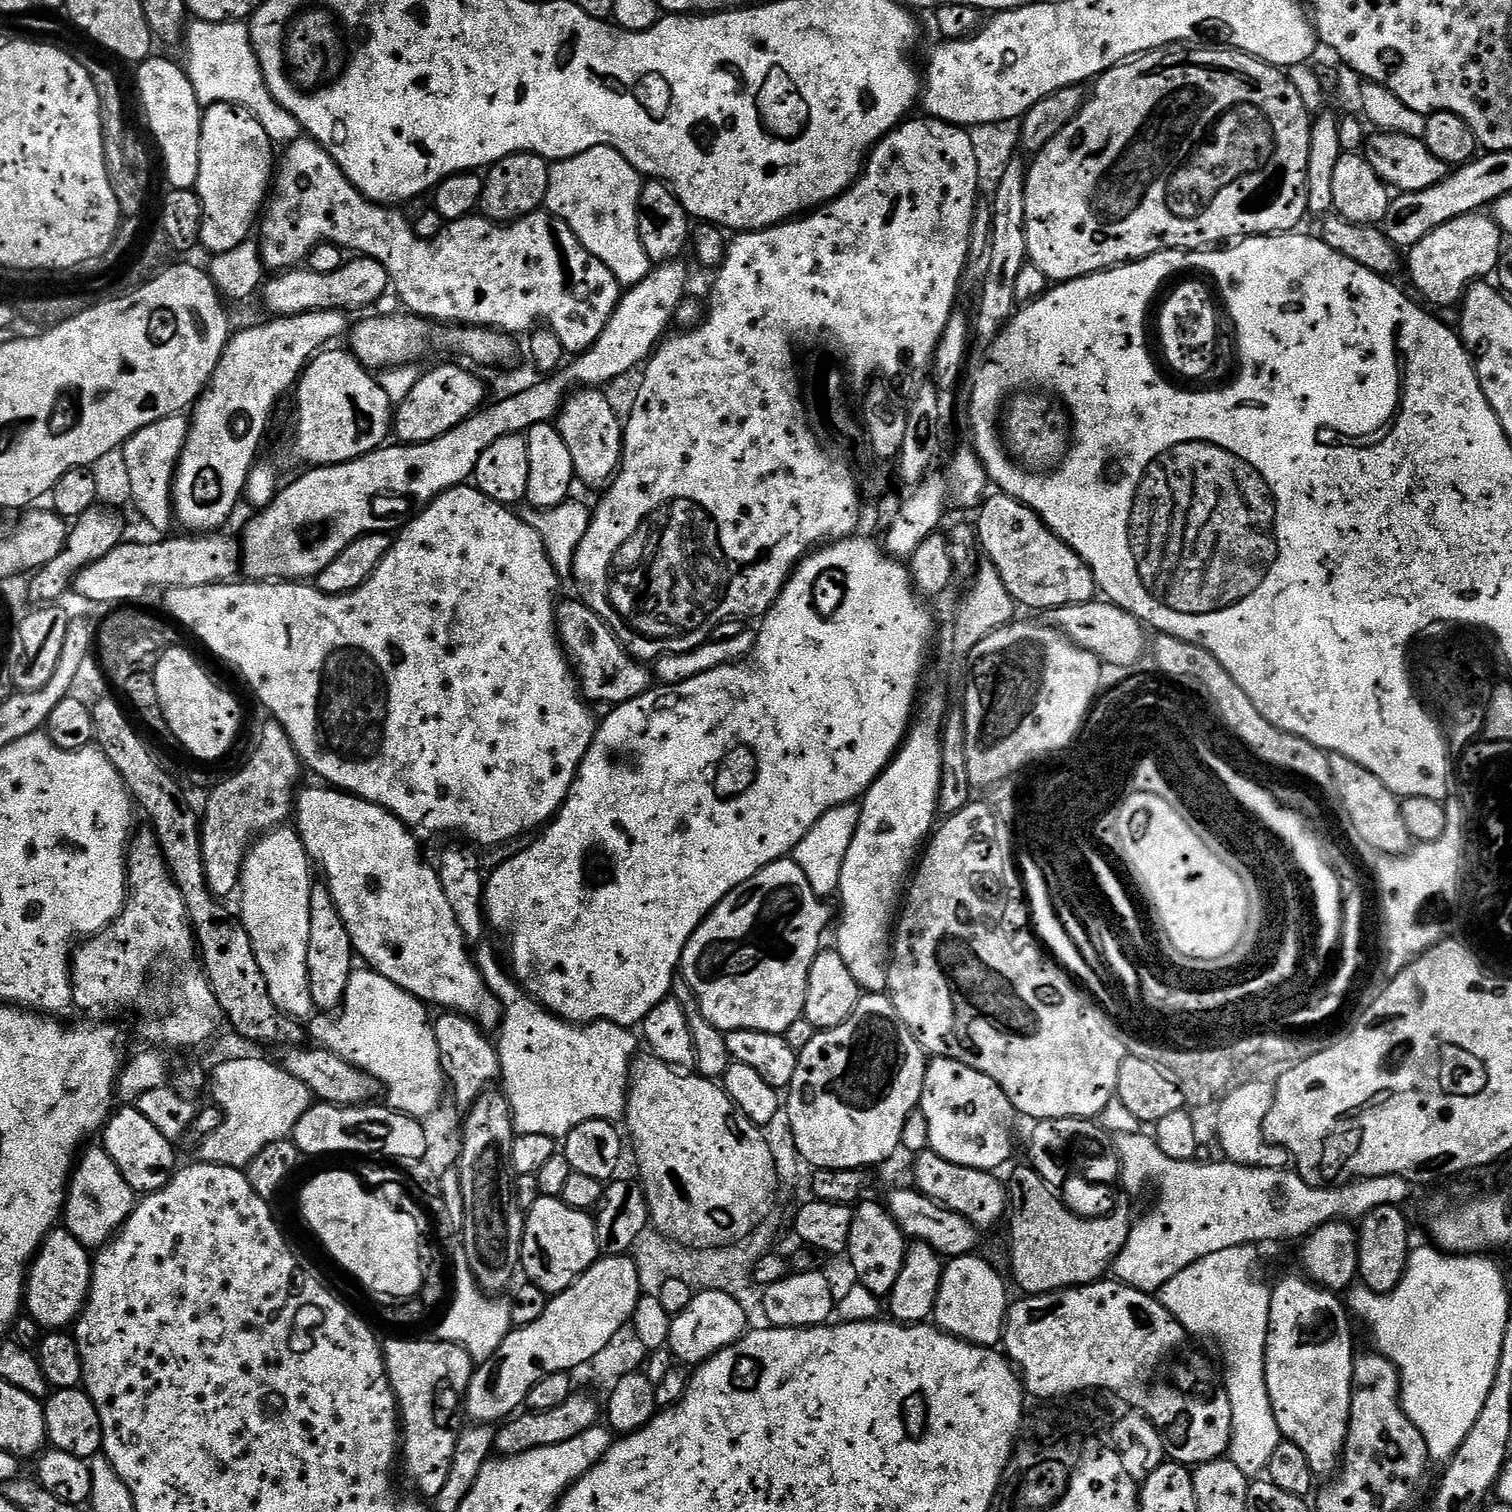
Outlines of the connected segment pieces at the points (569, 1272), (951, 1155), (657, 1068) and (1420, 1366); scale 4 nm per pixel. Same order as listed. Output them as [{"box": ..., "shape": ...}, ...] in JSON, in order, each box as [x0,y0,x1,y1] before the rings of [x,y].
[{"box":[519,1196,600,1294],"shape":[[[541,1196],[526,1213],[519,1267],[546,1294],[565,1292],[600,1255],[596,1222],[589,1213],[574,1210],[554,1196]]]},{"box":[919,1056,1018,1172],"shape":[[[945,1056],[933,1059],[926,1070],[924,1089],[920,1099],[919,1111],[926,1114],[926,1122],[930,1125],[928,1148],[937,1152],[946,1162],[954,1162],[958,1166],[977,1168],[983,1172],[1000,1170],[1012,1156],[1012,1127],[1018,1121],[1016,1107],[1006,1098],[1002,1086],[994,1082],[986,1074],[974,1070],[957,1060]]]},{"box":[622,1054,778,1250],"shape":[[[651,1054],[637,1055],[632,1062],[632,1074],[628,1081],[628,1105],[624,1108],[622,1120],[623,1123],[628,1123],[626,1136],[630,1141],[631,1151],[632,1148],[636,1151],[636,1168],[640,1171],[638,1183],[644,1189],[644,1197],[648,1203],[648,1218],[655,1231],[693,1250],[723,1249],[725,1246],[735,1244],[737,1240],[748,1236],[761,1221],[769,1219],[771,1212],[768,1211],[772,1208],[772,1199],[775,1198],[776,1194],[778,1195],[775,1160],[770,1152],[770,1146],[763,1138],[761,1125],[750,1122],[750,1118],[746,1118],[746,1114],[742,1114],[742,1110],[738,1110],[738,1106],[724,1093],[723,1087],[715,1079],[705,1078],[699,1074],[678,1074],[677,1069],[662,1062],[657,1056]]]},{"box":[1346,1246,1510,1462],"shape":[[[1427,1246],[1428,1248],[1413,1247],[1408,1253],[1408,1261],[1401,1274],[1401,1280],[1394,1286],[1392,1292],[1387,1295],[1380,1295],[1365,1286],[1352,1286],[1346,1292],[1346,1304],[1350,1309],[1351,1315],[1356,1316],[1372,1331],[1372,1340],[1375,1351],[1386,1359],[1392,1361],[1392,1365],[1396,1367],[1396,1371],[1400,1374],[1400,1407],[1403,1408],[1405,1414],[1410,1418],[1410,1422],[1414,1426],[1418,1426],[1418,1430],[1422,1434],[1422,1438],[1428,1447],[1429,1457],[1433,1461],[1441,1460],[1447,1462],[1452,1459],[1452,1455],[1456,1453],[1452,1449],[1452,1444],[1462,1446],[1462,1442],[1468,1436],[1468,1432],[1472,1430],[1476,1418],[1480,1416],[1482,1408],[1488,1397],[1488,1392],[1492,1388],[1495,1378],[1495,1371],[1498,1370],[1499,1355],[1502,1354],[1502,1338],[1503,1330],[1506,1327],[1507,1312],[1510,1309],[1508,1303],[1508,1292],[1504,1289],[1504,1276],[1500,1273],[1500,1268],[1489,1257],[1484,1254],[1449,1254],[1440,1251],[1435,1246]]]}]

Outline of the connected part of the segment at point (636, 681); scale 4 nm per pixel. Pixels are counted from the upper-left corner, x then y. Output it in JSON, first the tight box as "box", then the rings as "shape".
{"box":[554,599,654,706],"shape":[[[583,599],[559,601],[554,612],[554,623],[564,645],[575,675],[578,677],[581,693],[587,701],[597,700],[600,704],[615,706],[625,704],[653,687],[654,672],[643,660],[637,660],[624,649],[624,643],[610,630],[610,626]]]}

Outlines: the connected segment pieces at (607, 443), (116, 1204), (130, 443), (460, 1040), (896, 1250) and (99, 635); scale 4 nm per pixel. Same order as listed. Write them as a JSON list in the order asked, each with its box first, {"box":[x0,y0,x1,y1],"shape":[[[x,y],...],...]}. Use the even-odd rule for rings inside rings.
[{"box":[554,387,624,489],"shape":[[[595,387],[573,391],[560,405],[554,423],[562,434],[562,442],[570,450],[574,461],[575,479],[592,488],[603,489],[616,475],[624,454],[624,429],[622,420],[616,417],[616,408]]]},{"box":[63,1146,138,1250],"shape":[[[96,1146],[75,1161],[64,1197],[63,1227],[89,1250],[99,1250],[120,1231],[128,1215],[138,1203],[138,1194],[122,1178],[122,1170],[114,1166],[114,1158],[103,1146]]]},{"box":[121,415,189,534],"shape":[[[185,415],[167,416],[133,434],[121,449],[126,470],[129,471],[131,503],[136,504],[141,518],[154,531],[162,532],[158,534],[167,533],[167,528],[174,524],[172,481],[176,475],[176,461],[179,460],[185,438],[188,437],[188,426],[189,421]]]},{"box":[433,1012,500,1108],"shape":[[[449,1012],[441,1013],[440,1016],[433,1023],[440,1065],[443,1067],[450,1092],[453,1092],[462,1108],[468,1108],[481,1093],[493,1085],[490,1083],[499,1079],[500,1057],[487,1033],[477,1027],[468,1016]]]},{"box":[846,1199,906,1298],"shape":[[[861,1199],[855,1205],[846,1255],[854,1264],[857,1283],[870,1290],[871,1294],[886,1298],[894,1290],[894,1282],[898,1282],[898,1274],[902,1270],[906,1237],[885,1205],[868,1199]]]},{"box":[94,606,177,682],"shape":[[[120,606],[109,612],[112,613],[101,622],[100,629],[95,629],[94,656],[102,672],[116,682],[123,682],[130,674],[151,672],[161,652],[177,643],[177,629],[167,619],[159,620],[143,612],[140,606]]]}]

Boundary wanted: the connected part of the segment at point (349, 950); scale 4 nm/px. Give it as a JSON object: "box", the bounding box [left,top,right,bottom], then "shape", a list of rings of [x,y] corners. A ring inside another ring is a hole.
{"box":[307,883,354,1012],"shape":[[[315,883],[311,890],[310,936],[307,948],[307,972],[313,1007],[320,1012],[337,1011],[343,1004],[346,986],[354,971],[354,949],[349,932],[334,906],[328,887]]]}

